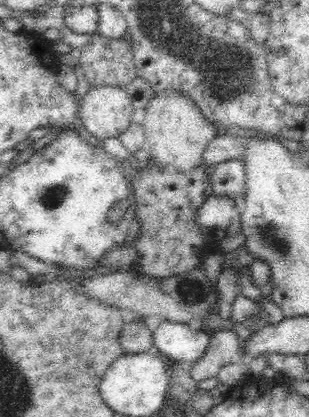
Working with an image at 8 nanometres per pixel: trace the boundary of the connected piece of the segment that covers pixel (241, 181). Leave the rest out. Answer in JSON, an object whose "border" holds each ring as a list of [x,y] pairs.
{"border":[[[227,160],[216,164],[211,178],[213,194],[216,196],[231,196],[242,205],[244,190],[246,190],[246,171],[244,161]]]}

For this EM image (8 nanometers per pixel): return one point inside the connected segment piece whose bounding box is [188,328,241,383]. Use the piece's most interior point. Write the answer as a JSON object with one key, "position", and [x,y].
{"position":[225,347]}

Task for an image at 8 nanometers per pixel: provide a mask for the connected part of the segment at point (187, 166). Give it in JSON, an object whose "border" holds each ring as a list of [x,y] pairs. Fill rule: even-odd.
{"border":[[[164,90],[160,94],[156,92],[153,98],[149,100],[144,112],[144,119],[141,125],[145,130],[145,148],[153,160],[157,160],[164,166],[171,166],[171,168],[175,168],[180,172],[188,172],[188,170],[196,168],[198,164],[203,164],[202,154],[204,154],[204,148],[218,134],[245,137],[246,139],[270,137],[276,139],[276,136],[268,135],[266,132],[254,129],[242,130],[239,126],[230,126],[228,130],[221,130],[222,126],[212,124],[206,119],[192,100],[173,90],[172,92]]]}

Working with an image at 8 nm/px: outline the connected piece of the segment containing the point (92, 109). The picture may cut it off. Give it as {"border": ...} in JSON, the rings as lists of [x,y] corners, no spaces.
{"border":[[[92,86],[81,99],[82,126],[98,139],[118,137],[132,122],[131,99],[124,88]]]}

